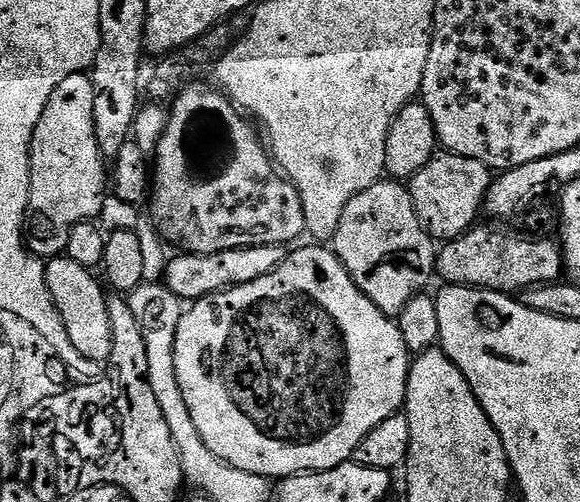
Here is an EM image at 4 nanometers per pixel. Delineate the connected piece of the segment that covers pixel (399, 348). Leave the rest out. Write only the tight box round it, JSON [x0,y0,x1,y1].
[175,244,412,480]

